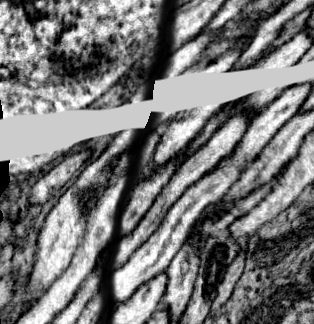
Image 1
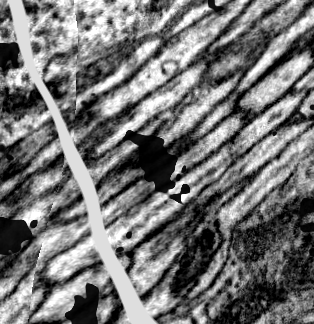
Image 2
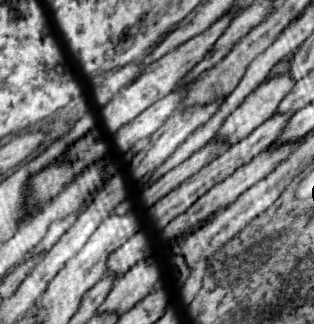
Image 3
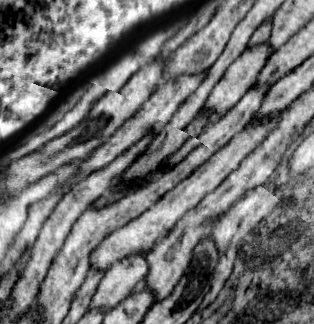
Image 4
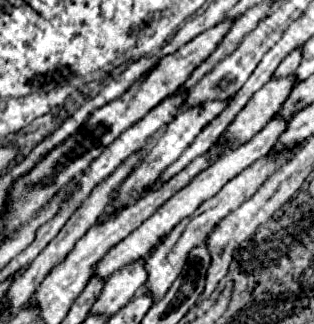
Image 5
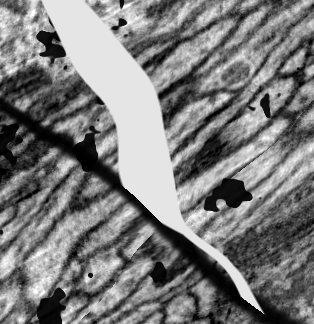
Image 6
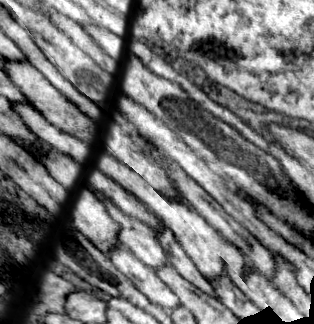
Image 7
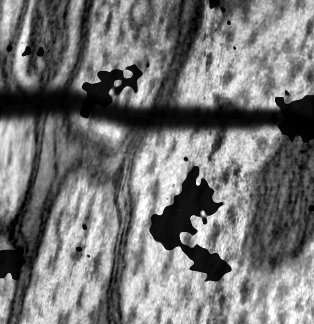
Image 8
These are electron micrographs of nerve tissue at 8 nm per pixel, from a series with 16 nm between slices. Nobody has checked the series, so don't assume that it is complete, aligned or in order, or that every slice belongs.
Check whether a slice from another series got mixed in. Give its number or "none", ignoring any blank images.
8

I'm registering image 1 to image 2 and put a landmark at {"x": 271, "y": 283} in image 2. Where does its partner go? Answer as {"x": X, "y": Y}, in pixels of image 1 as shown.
{"x": 296, "y": 283}

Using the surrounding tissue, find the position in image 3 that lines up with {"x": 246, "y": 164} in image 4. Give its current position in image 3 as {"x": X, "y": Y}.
{"x": 245, "y": 196}

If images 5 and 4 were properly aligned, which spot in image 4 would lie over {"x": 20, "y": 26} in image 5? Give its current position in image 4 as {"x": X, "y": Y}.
{"x": 23, "y": 41}

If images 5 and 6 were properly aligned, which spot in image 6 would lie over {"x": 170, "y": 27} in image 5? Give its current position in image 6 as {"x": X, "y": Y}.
{"x": 191, "y": 10}

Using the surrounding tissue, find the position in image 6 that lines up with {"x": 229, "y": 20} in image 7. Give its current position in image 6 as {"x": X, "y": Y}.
{"x": 20, "y": 47}

